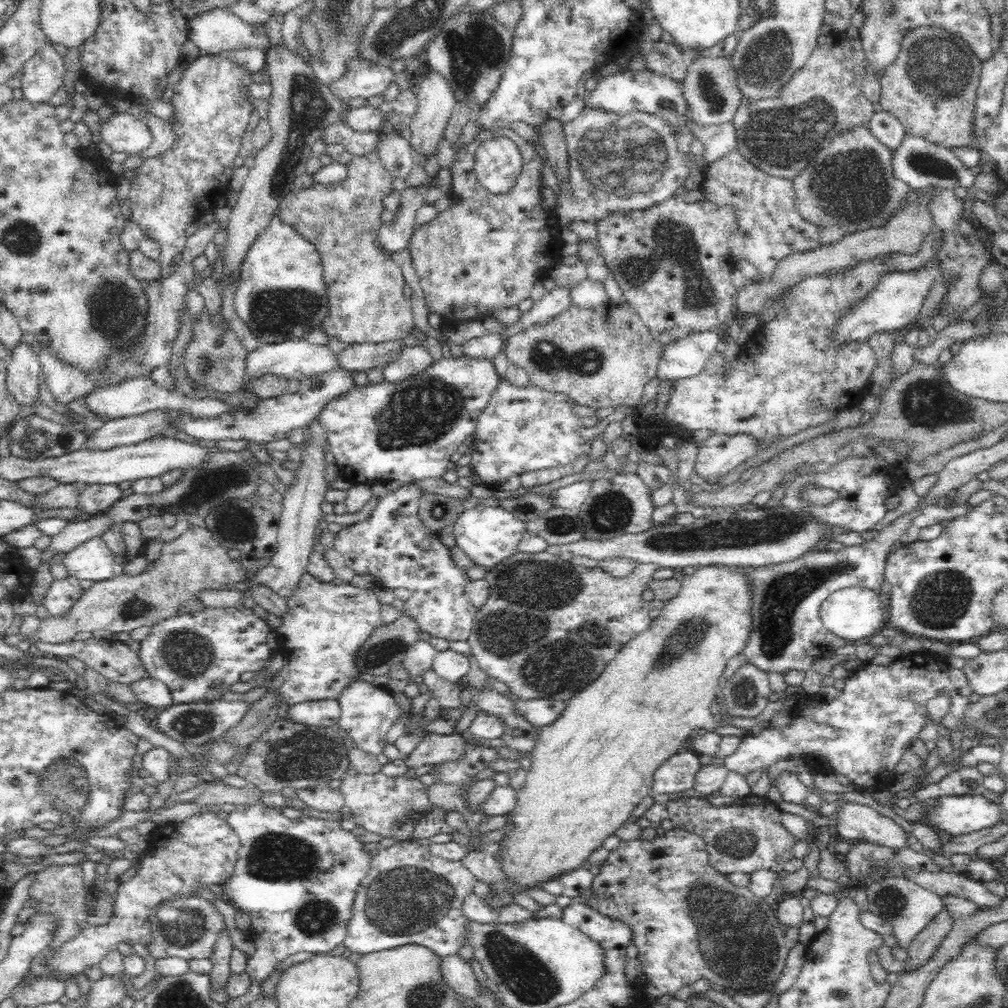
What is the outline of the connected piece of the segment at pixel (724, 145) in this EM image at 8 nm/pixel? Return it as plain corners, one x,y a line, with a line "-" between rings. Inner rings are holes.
690,121
687,128
694,138
700,139
704,144
705,151
702,156
708,164
737,148
736,127
732,121
710,126
698,126
694,121

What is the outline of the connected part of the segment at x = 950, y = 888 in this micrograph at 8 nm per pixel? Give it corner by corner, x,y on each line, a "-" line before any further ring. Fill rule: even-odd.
945,869
938,872
908,870
906,878
938,896
968,898
979,908
998,909
1005,900
1005,898
989,892
982,882
972,880
963,873
948,873

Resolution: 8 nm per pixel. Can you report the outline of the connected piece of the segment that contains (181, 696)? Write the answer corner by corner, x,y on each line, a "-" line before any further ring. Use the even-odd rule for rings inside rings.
245,605
228,608
206,608
204,612
182,614
168,620
160,620
150,630
150,636
141,640
139,655
146,667
148,676
163,682
171,694
173,704
192,703
202,701
208,691
209,684
215,680
223,681
228,689
244,671
258,671
264,667
266,660
271,657
272,650
266,643
266,635
271,632
262,613

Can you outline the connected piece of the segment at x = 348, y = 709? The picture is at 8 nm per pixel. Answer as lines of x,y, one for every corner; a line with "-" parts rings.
352,681
338,695
339,726
344,738
354,741
358,749
377,758
387,745
386,734
404,714
394,695
386,687
372,685
366,681

